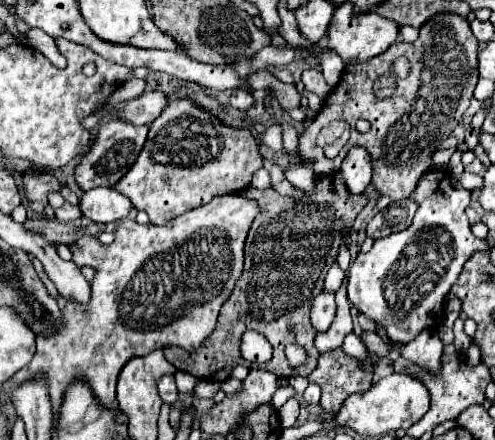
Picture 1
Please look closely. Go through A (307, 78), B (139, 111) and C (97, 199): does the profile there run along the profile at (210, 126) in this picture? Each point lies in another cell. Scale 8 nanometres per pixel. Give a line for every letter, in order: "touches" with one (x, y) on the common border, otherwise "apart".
A: apart
B: touches (159, 114)
C: touches (124, 196)

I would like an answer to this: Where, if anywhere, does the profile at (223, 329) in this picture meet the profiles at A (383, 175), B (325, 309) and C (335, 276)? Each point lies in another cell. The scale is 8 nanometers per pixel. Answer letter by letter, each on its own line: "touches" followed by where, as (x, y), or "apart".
A: touches (328, 174)
B: touches (310, 309)
C: touches (326, 273)

